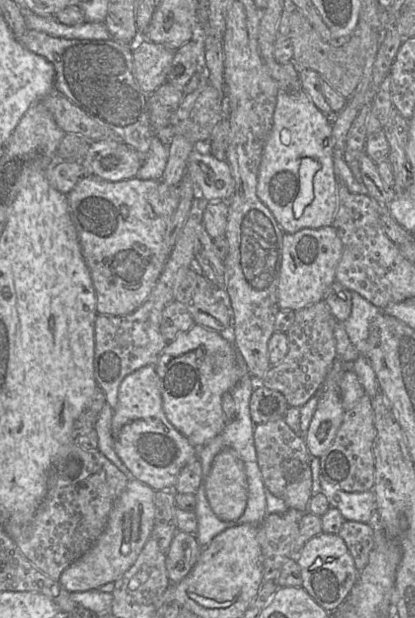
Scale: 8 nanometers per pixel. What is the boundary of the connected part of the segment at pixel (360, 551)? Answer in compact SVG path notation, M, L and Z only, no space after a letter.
M345 521L339 534L346 543L355 566L361 572L368 564L375 544L375 528L372 524Z

